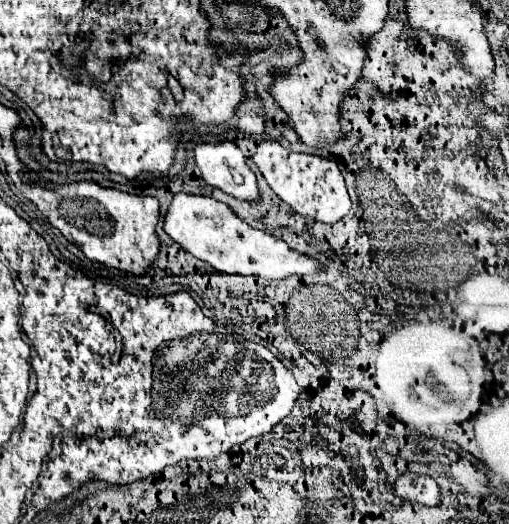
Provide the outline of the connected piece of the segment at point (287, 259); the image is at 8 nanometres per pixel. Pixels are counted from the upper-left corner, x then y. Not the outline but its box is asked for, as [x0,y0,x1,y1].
[163,194,323,280]

